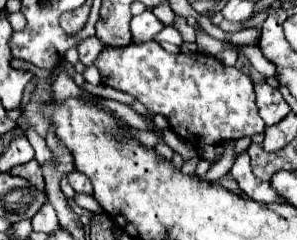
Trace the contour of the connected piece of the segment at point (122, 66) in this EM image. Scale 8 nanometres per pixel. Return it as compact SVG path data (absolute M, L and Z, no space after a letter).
M156 42L130 44L126 48L106 48L96 58L102 82L134 96L156 116L162 114L172 130L180 128L180 138L200 146L262 134L266 124L254 102L254 84L238 68L228 68L208 54L168 54Z

